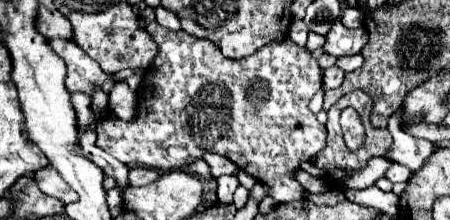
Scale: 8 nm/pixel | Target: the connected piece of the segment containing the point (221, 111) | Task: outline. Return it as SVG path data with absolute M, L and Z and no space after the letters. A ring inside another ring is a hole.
M157 21L147 25L149 35L159 45L159 55L143 77L139 87L139 113L131 123L119 117L107 117L97 125L97 145L111 157L125 165L147 165L151 169L183 169L195 157L217 153L229 157L239 169L247 171L261 183L271 187L271 197L277 203L291 203L301 199L301 185L293 177L293 169L301 161L309 161L315 153L326 147L327 129L317 121L309 109L311 97L321 89L321 69L317 61L299 49L291 39L271 41L253 55L233 61L223 57L213 41L191 37L183 31L163 29Z

